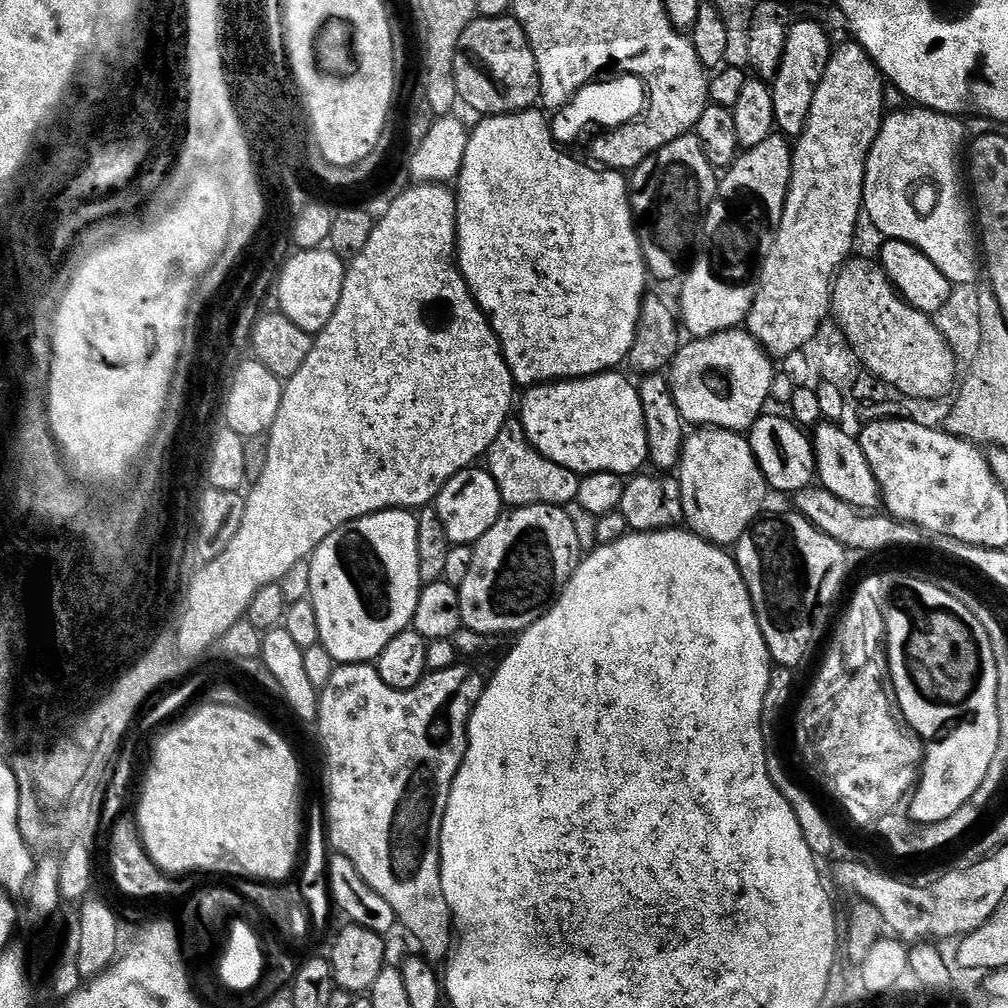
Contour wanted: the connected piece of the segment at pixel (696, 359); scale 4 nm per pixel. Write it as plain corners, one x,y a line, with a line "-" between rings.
743,327
681,343
667,373
674,402
678,402
678,414
682,414
685,425
697,429
721,428
747,433
765,411
764,403
769,403
772,379
778,374
772,364
773,357

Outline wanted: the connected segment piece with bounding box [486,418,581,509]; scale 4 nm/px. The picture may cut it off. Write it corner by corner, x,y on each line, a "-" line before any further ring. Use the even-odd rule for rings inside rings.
509,418
502,430
498,430
498,438
494,438
486,453
486,467
509,509
535,504
563,506
575,501
581,481
581,477
566,470
566,466
558,466
558,462
550,462
550,458
538,454
538,450
530,446
524,428
516,418

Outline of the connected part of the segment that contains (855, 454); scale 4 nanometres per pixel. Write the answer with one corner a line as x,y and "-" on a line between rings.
821,422
811,433
812,449
816,455
816,475
819,483
830,494
842,498
857,510
876,510
881,507
880,487
874,478
874,470
870,470
870,462
866,462
866,454
862,454
860,441
855,435
843,432
839,423

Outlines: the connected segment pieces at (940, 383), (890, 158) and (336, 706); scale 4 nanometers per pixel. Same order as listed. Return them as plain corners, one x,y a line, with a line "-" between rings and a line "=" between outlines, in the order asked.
849,259
848,263
836,273
832,286
831,315
835,323
839,324
848,345
861,365
869,368
867,371
881,385
889,384
897,388
904,396
912,400
940,400
943,396
951,397
958,384
958,361
950,350
946,338
936,328
936,321
929,313
911,308
892,287
888,276
879,263
868,260
=
919,106
905,107
903,112
894,112
885,115
884,125
880,127
874,146
868,155
866,162
866,178
864,179
864,212
872,219
872,224
881,232
881,237
890,240
901,240
926,254
942,274
953,286
957,284
976,284
979,276
982,276
982,244
978,239
978,228
974,223
974,208
970,203
969,193
966,191
966,180
960,177
960,147
964,144
966,137
966,128
963,123
955,116
948,116
944,112
934,112
931,108
921,108
=
375,663
342,664
336,667
334,674
330,674
330,682
326,682
326,686
319,689
316,701
314,727
320,731
320,744
324,747
324,788
328,791
328,840
332,843
331,851
348,858
354,864
354,870
358,870
358,874
366,882
366,886
370,886
374,894
386,900
390,910
396,915
399,927
404,927
408,931
408,944
416,951
413,953
419,954
428,962
443,961
450,951
450,928
446,923
449,914
448,907
444,905
440,877
440,831
452,783
464,757
468,720
484,693
485,683
485,677
472,676
470,669
457,666
441,672
429,672
422,682
418,682
418,686
410,690
394,690
386,686
382,678
378,678

